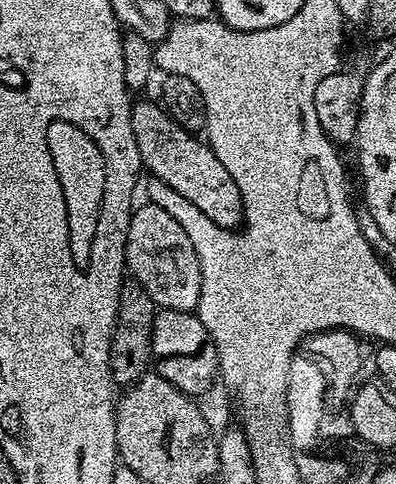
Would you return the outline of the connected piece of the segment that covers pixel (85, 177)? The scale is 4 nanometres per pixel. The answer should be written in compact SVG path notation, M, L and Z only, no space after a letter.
M55 120L47 127L47 145L57 170L57 182L61 182L61 194L65 194L65 210L69 226L69 254L78 268L86 270L91 265L93 238L97 234L97 222L101 214L101 198L105 194L105 162L97 142L85 134L73 122Z

